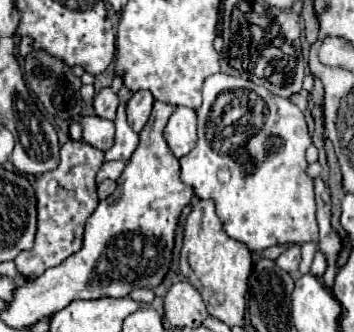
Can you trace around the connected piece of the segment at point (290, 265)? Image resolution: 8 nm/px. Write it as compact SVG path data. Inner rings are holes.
M290 246L290 248L286 248L286 250L278 256L276 264L278 264L282 270L286 270L286 272L298 270L298 264L300 264L300 246Z

